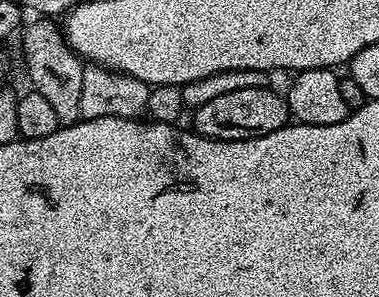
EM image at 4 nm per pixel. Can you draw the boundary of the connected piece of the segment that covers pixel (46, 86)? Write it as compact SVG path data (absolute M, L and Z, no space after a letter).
M31 20L22 27L23 58L27 61L27 74L31 77L30 89L45 96L53 112L57 112L60 124L80 121L80 101L84 63L67 43L64 31L54 26L51 20Z

